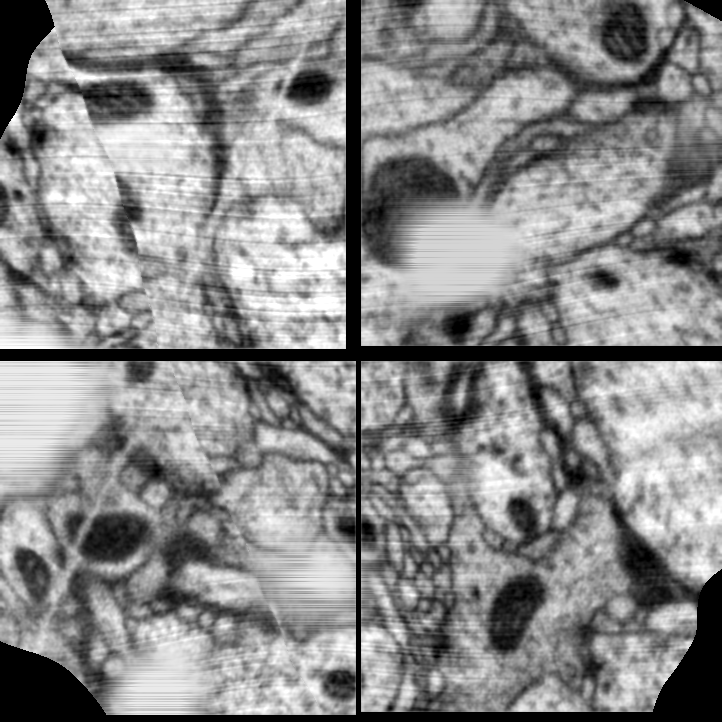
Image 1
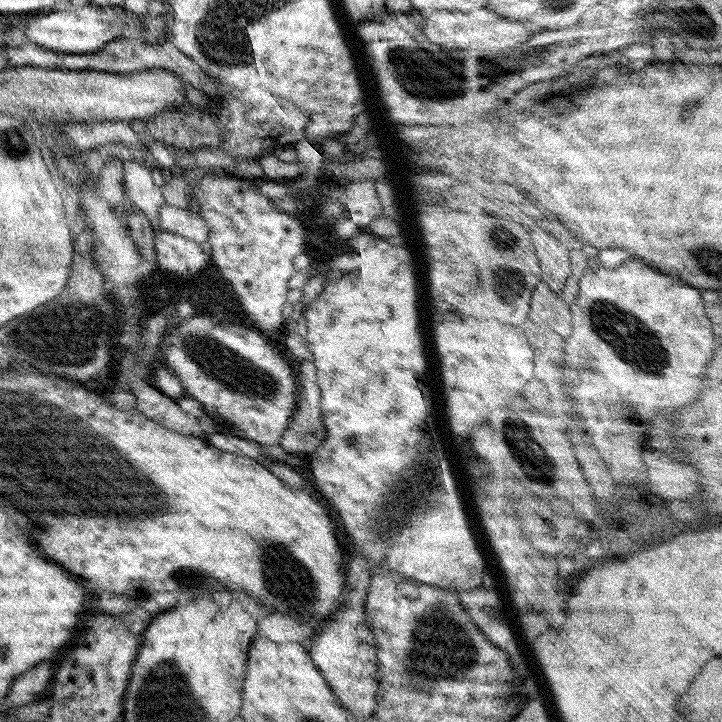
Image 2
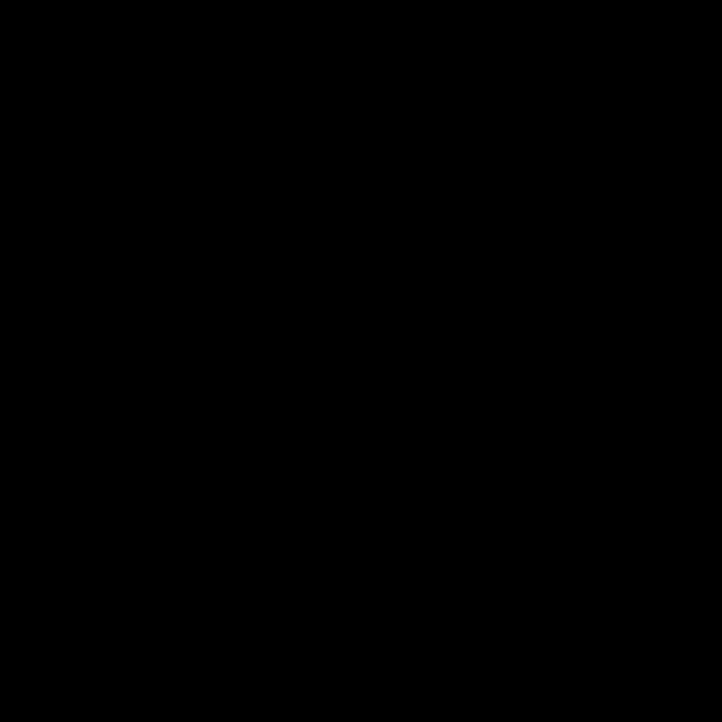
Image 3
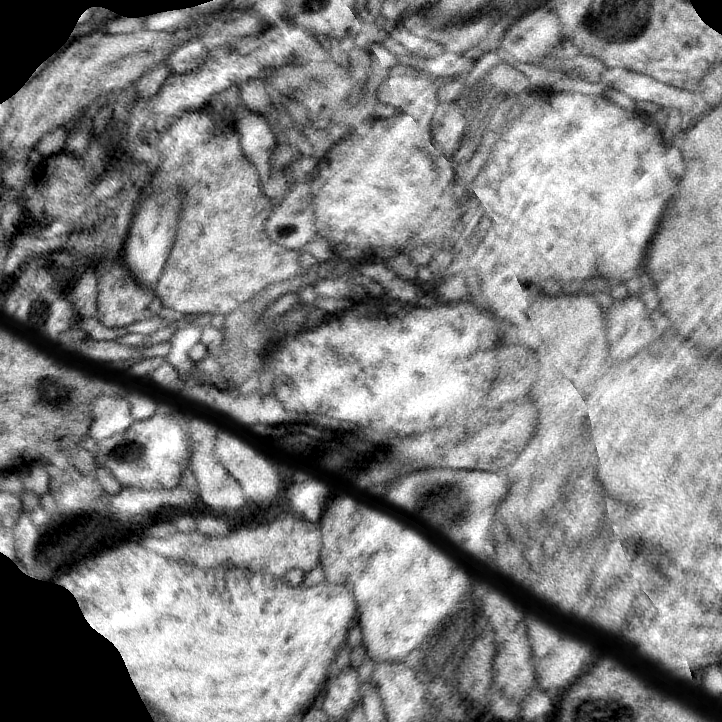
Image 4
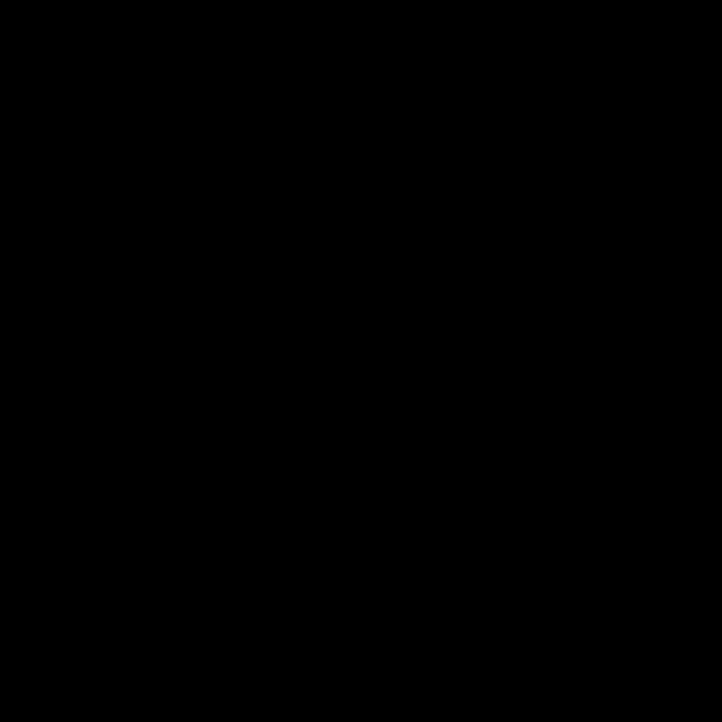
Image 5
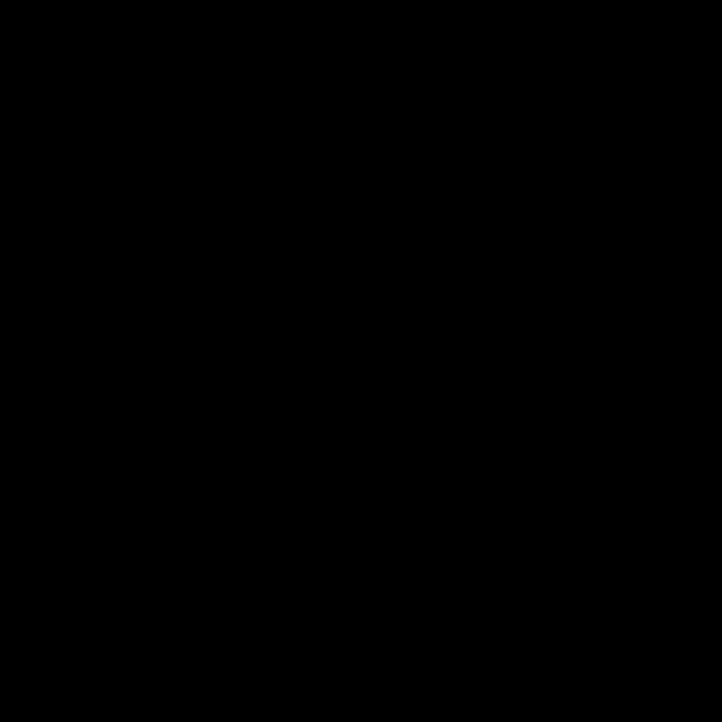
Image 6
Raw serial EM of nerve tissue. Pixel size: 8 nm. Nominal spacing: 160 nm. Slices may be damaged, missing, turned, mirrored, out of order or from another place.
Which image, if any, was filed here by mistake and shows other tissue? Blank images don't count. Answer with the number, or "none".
none

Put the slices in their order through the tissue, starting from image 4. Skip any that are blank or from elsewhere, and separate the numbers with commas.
4, 1, 2

